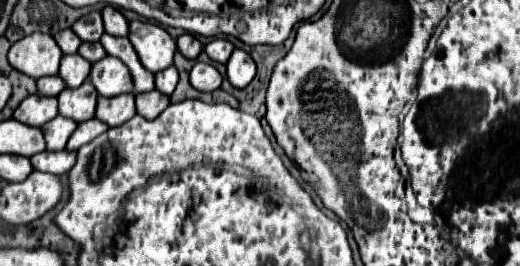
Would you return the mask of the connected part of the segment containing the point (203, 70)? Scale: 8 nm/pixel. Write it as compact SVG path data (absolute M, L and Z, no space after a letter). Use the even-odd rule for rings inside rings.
M197 62L191 70L191 86L199 92L213 92L221 86L221 74L211 64Z

